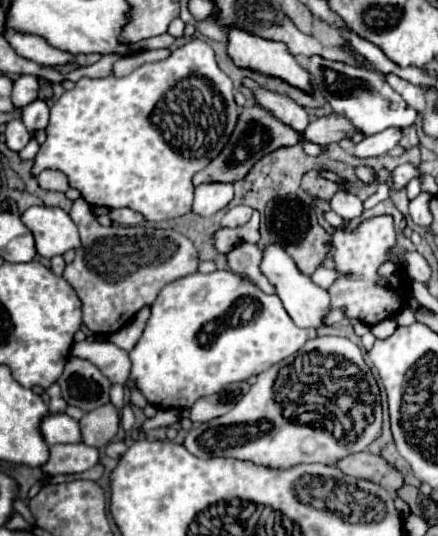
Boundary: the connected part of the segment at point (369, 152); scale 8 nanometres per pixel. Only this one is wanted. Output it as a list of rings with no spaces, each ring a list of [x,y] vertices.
[[[388,127],[386,131],[378,133],[378,135],[370,135],[366,137],[362,143],[356,145],[356,155],[358,157],[380,157],[384,153],[388,153],[390,149],[396,147],[396,143],[402,139],[404,131],[394,131],[394,127]]]

